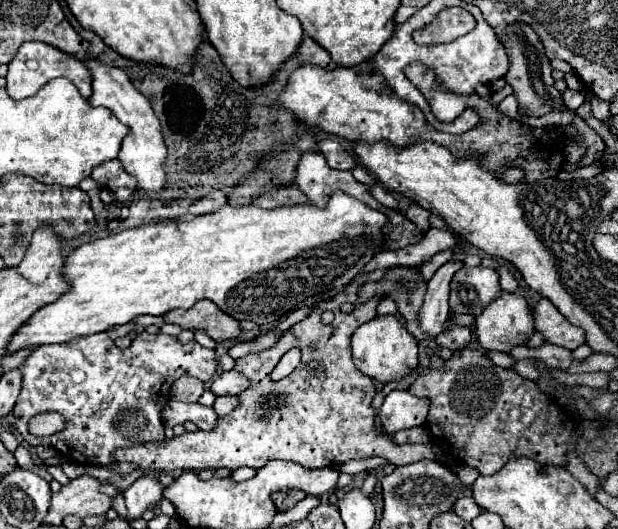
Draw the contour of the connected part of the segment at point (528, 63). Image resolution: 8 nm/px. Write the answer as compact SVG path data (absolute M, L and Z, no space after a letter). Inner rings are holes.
M527 24L509 26L507 40L503 42L503 46L505 46L509 60L511 60L511 66L509 66L509 72L505 74L505 80L507 80L507 84L513 86L513 92L519 100L519 106L527 108L529 116L543 116L545 112L553 112L555 106L563 104L561 94L553 86L553 78L551 78L553 68L545 56L543 44L539 42L539 38L531 30L531 26L527 26Z

